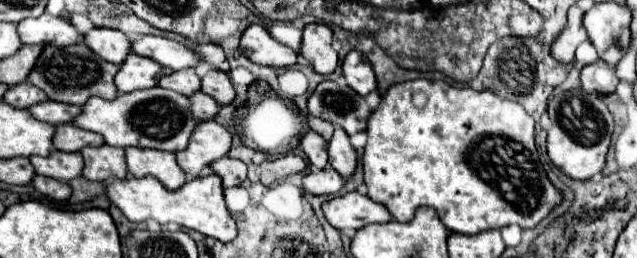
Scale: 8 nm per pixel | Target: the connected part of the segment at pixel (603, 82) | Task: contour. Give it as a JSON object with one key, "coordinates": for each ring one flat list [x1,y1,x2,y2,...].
{"coordinates":[[602,60,584,66,580,80,582,80,582,90,586,90,590,94,600,94,600,96,612,94,618,84,614,68]]}

